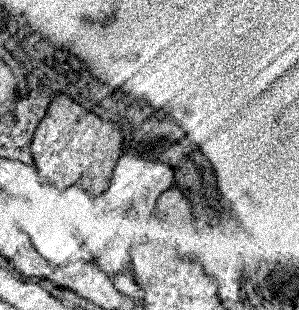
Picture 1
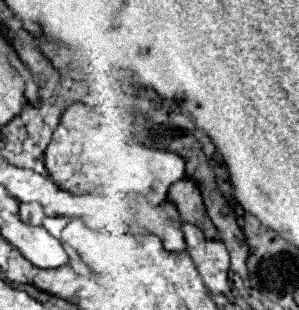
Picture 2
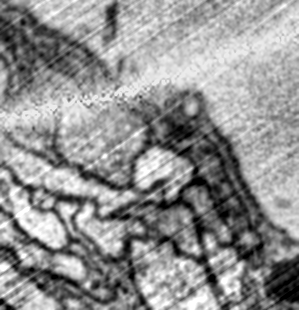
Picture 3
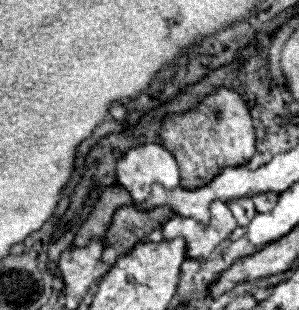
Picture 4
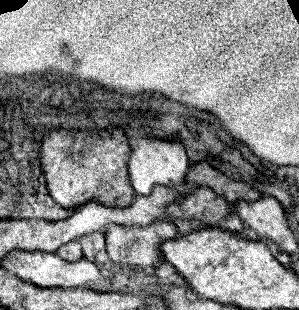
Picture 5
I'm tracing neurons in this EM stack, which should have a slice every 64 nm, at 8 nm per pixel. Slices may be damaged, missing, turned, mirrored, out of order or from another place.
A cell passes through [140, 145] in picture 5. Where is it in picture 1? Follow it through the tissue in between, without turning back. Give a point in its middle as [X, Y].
[130, 173]

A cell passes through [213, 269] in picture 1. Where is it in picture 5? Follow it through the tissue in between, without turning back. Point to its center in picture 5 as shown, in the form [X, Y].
[266, 216]

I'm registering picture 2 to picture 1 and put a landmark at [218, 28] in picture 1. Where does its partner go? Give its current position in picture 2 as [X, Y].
[229, 21]

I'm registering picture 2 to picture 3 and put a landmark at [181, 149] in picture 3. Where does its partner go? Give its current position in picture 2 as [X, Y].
[169, 144]

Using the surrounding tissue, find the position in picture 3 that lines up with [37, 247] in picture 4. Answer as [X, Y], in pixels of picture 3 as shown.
[273, 243]

